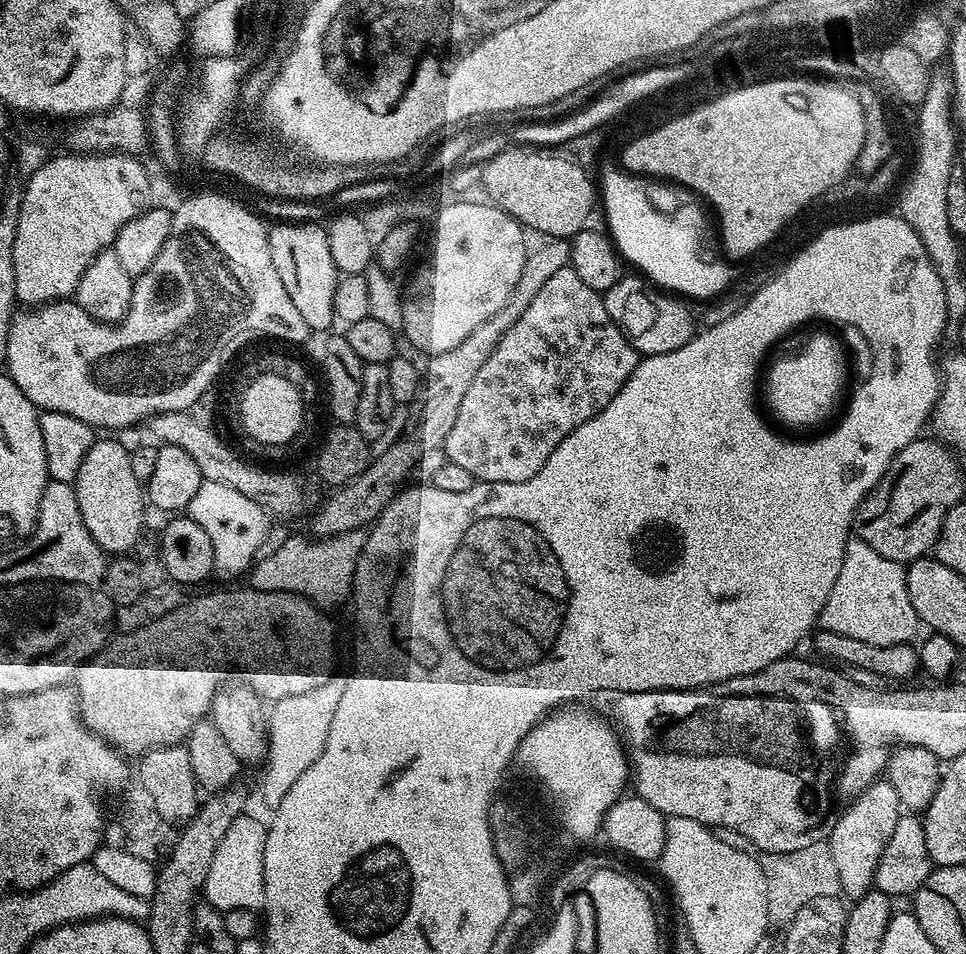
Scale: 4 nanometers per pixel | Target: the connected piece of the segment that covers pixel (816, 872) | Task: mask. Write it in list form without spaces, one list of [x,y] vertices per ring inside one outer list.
[[[827,841],[811,843],[801,850],[767,852],[759,857],[767,884],[767,916],[771,925],[785,927],[797,916],[798,910],[816,897],[841,895],[841,882]]]

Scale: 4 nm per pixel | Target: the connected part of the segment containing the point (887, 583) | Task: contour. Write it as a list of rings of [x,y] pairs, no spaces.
[[[851,537],[843,552],[838,579],[818,617],[823,631],[842,634],[878,647],[913,641],[920,630],[917,611],[906,588],[905,565],[883,558],[860,537]]]

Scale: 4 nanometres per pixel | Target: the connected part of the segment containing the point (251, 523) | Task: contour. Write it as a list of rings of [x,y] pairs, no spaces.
[[[205,480],[200,484],[198,494],[194,494],[188,503],[186,512],[209,534],[218,572],[236,576],[242,572],[244,574],[253,565],[259,555],[258,550],[266,540],[270,521],[269,513],[260,504],[232,486]]]

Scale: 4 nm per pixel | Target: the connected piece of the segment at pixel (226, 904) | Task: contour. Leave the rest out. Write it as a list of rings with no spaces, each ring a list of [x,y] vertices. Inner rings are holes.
[[[248,815],[234,818],[230,830],[226,830],[226,838],[222,838],[214,854],[214,862],[210,862],[210,874],[206,874],[202,889],[203,897],[222,913],[264,907],[264,851],[268,830],[265,821]]]

